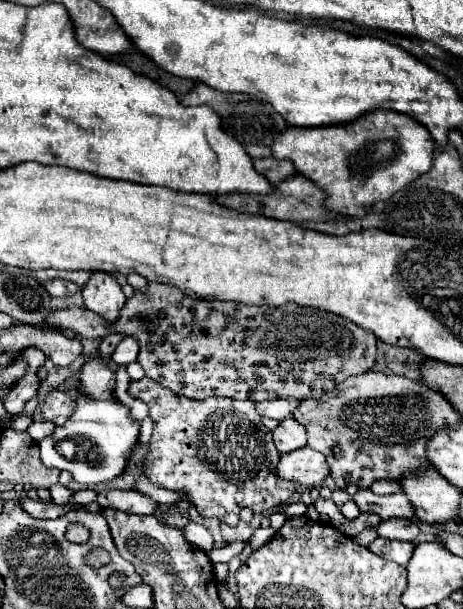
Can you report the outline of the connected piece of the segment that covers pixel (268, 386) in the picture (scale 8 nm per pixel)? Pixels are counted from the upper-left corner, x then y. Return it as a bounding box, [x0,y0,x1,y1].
[46,282,376,402]

